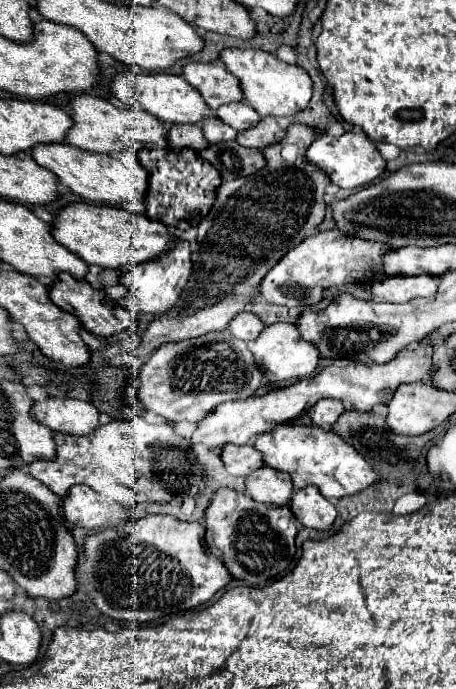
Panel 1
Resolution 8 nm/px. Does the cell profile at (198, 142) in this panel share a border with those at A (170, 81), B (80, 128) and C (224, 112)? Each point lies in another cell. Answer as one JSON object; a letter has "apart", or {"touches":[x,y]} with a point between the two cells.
{"A":{"touches":[184,123]},"B":{"touches":[165,136]},"C":"apart"}

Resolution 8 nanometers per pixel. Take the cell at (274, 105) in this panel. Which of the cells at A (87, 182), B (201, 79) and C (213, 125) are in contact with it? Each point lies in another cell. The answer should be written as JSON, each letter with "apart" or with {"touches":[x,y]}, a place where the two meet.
{"A":"apart","B":{"touches":[233,75]},"C":"apart"}

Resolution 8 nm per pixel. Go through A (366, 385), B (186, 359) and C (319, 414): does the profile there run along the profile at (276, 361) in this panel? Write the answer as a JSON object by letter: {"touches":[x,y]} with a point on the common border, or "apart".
{"A":{"touches":[304,377]},"B":{"touches":[256,362]},"C":"apart"}

